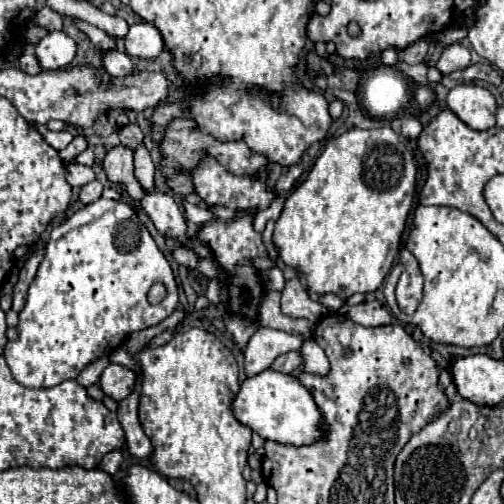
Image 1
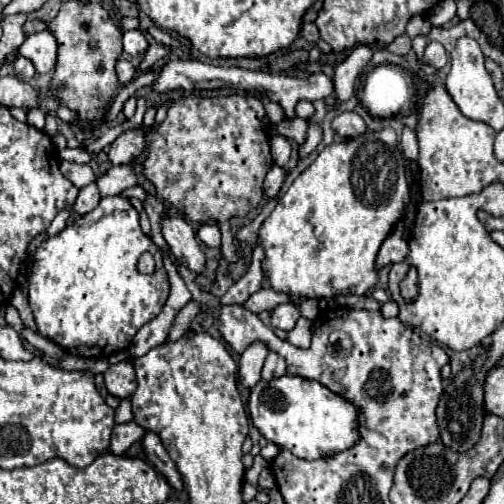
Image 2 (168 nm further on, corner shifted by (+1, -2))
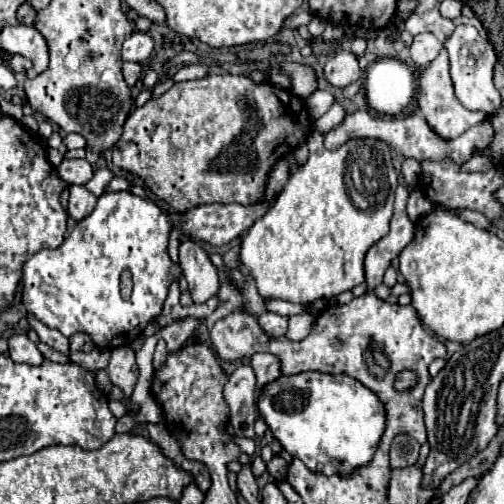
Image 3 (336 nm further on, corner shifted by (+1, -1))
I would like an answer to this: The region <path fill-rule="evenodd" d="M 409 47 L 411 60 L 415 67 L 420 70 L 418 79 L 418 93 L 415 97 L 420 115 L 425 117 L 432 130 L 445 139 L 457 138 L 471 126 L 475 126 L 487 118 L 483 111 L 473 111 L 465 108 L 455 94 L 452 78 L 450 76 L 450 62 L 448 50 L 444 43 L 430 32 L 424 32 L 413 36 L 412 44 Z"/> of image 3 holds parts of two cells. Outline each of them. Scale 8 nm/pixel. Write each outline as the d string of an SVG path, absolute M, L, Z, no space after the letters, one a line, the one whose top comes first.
M424 32L413 36L412 44L409 47L411 60L415 63L415 67L419 70L425 67L437 58L437 55L444 47L444 43L430 32Z
M445 47L432 60L425 69L420 70L418 76L418 93L415 97L420 115L425 117L432 130L445 139L457 138L471 126L475 126L487 118L483 111L473 111L465 108L455 94L452 78L450 76L450 62L448 50Z

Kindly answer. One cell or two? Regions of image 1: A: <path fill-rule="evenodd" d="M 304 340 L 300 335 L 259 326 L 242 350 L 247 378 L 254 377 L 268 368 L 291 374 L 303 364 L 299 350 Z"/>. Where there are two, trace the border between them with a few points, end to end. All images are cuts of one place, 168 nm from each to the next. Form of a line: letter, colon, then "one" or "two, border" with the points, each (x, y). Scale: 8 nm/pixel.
A: two, border (298, 350), (293, 349), (281, 353), (269, 367)

